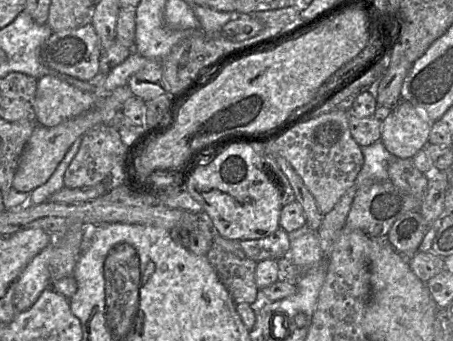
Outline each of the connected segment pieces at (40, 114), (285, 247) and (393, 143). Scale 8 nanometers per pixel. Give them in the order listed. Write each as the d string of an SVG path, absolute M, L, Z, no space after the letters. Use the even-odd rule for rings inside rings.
M54 75L38 79L34 99L36 122L54 127L88 110L97 100L91 92L82 91Z
M281 227L265 238L238 242L246 257L257 263L266 259L287 259L290 249L288 233Z
M400 100L381 121L380 141L392 155L411 159L428 143L433 122L423 109Z

